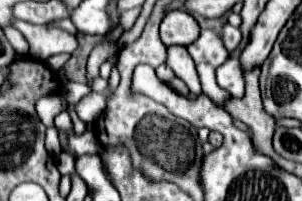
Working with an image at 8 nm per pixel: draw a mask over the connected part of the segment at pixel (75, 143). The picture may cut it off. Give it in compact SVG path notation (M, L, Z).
M86 130L81 136L75 136L73 132L69 134L69 150L77 154L97 154L99 152L99 141L94 132Z

